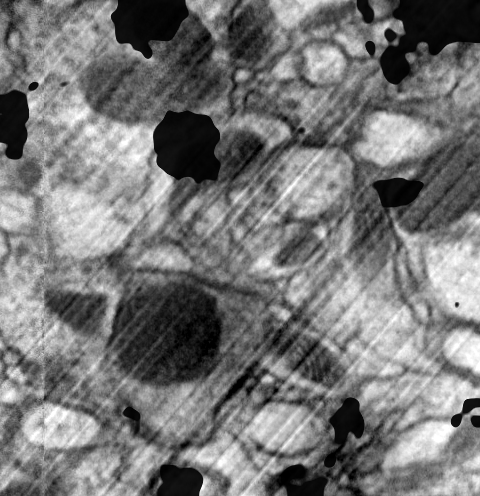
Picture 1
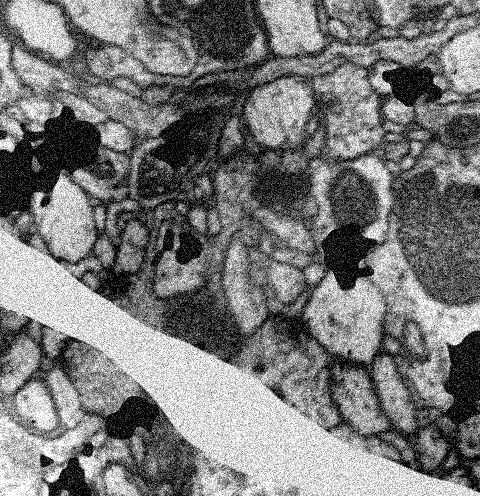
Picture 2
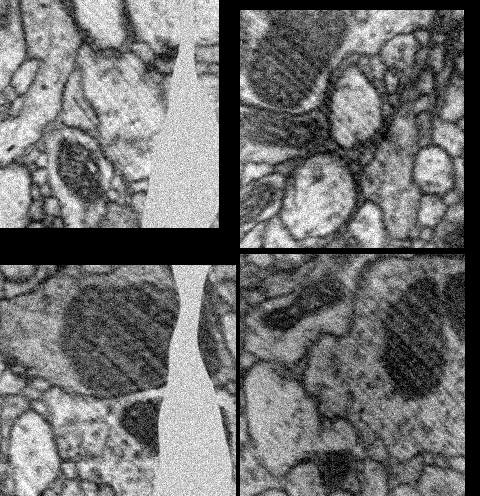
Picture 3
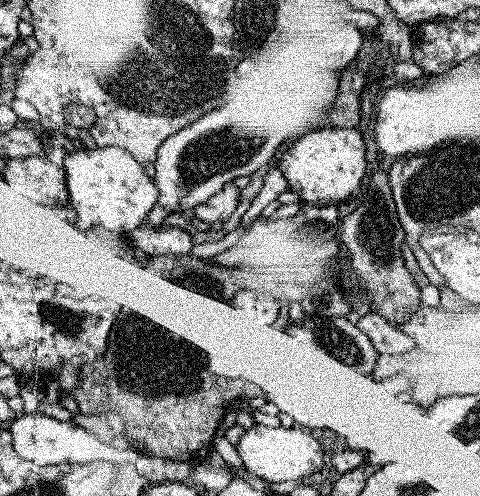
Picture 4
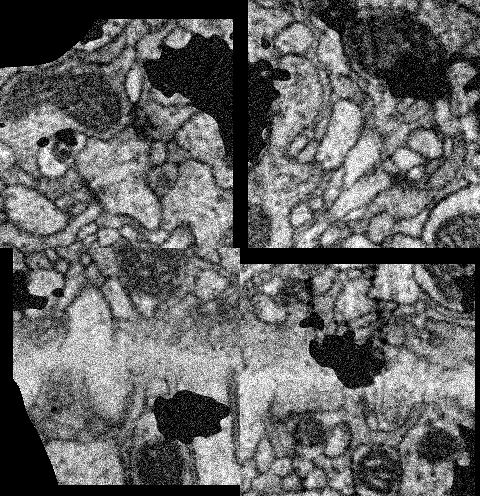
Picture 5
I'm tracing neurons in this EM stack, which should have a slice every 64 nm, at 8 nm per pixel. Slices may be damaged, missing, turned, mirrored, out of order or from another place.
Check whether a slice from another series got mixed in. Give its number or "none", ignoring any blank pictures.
5

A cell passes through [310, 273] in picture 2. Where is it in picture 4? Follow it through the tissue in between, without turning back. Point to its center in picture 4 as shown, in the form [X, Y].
[156, 217]

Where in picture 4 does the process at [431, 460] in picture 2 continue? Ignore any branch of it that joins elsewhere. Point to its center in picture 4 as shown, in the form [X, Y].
[1, 120]

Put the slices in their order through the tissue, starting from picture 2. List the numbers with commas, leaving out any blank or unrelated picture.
2, 4, 1, 3

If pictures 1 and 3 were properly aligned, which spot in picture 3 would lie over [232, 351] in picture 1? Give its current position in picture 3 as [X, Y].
[100, 273]

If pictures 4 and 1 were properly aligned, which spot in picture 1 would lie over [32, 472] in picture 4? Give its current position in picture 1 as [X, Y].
[41, 456]

